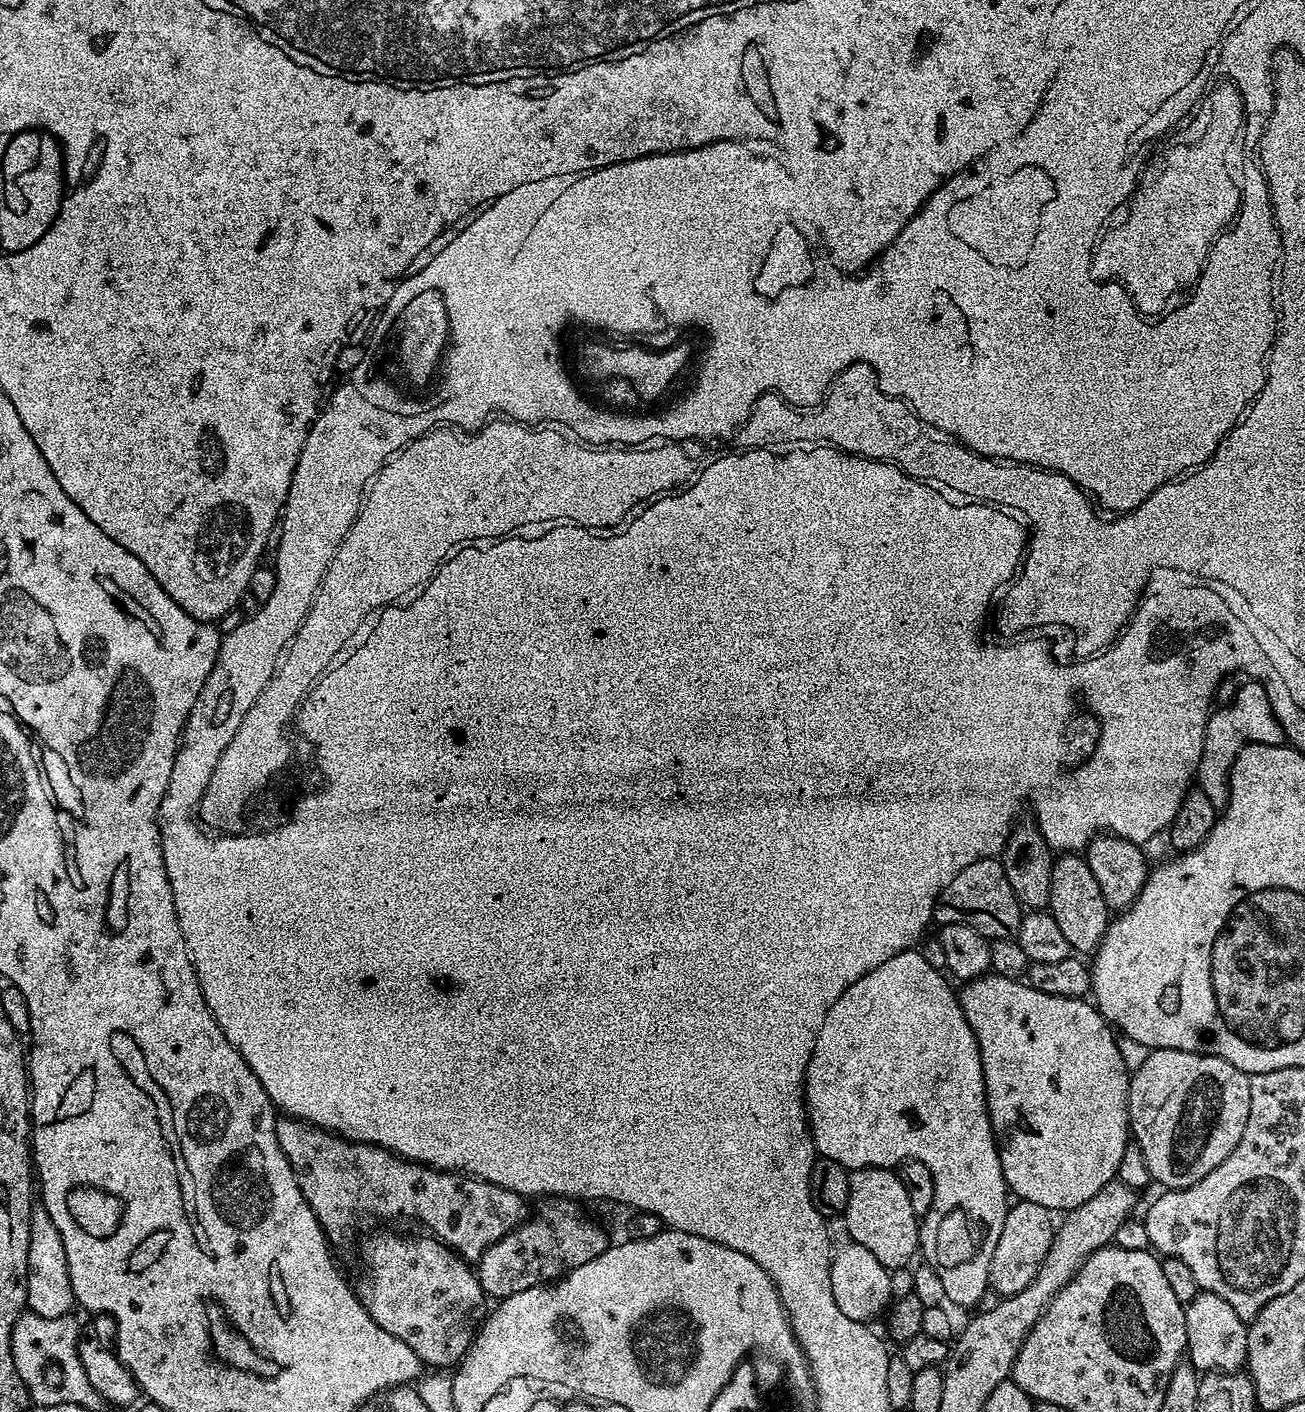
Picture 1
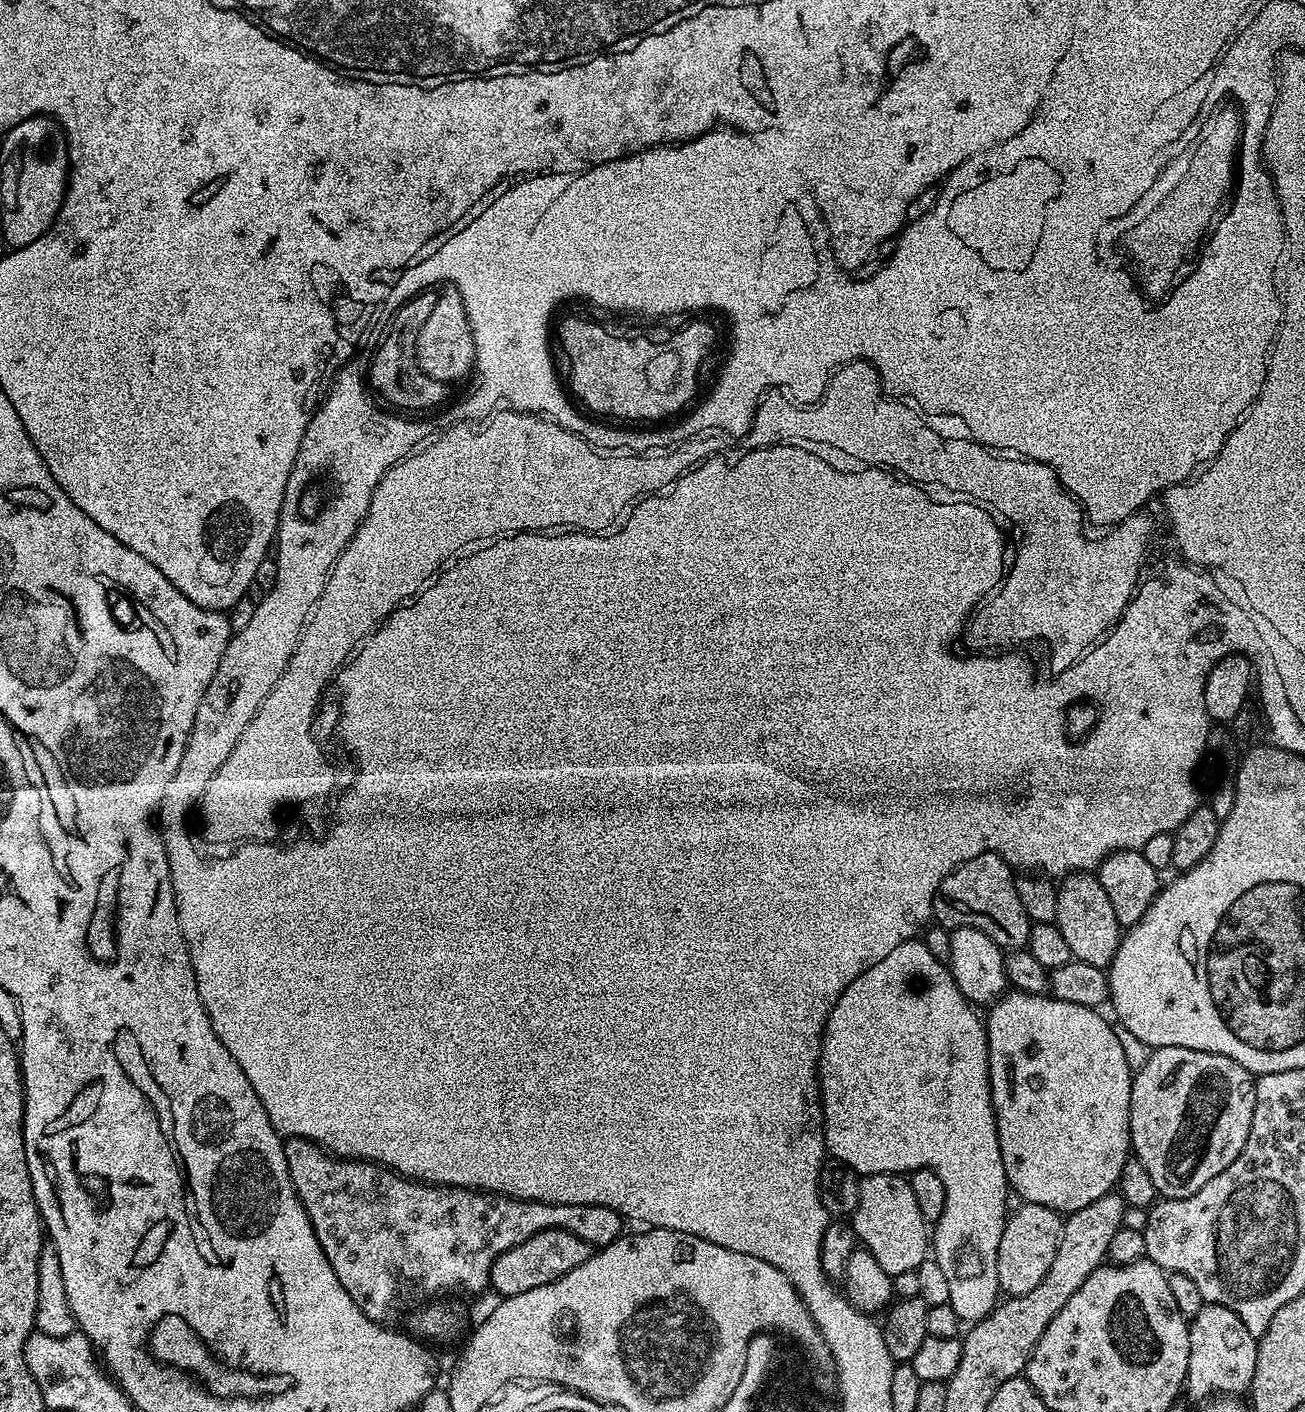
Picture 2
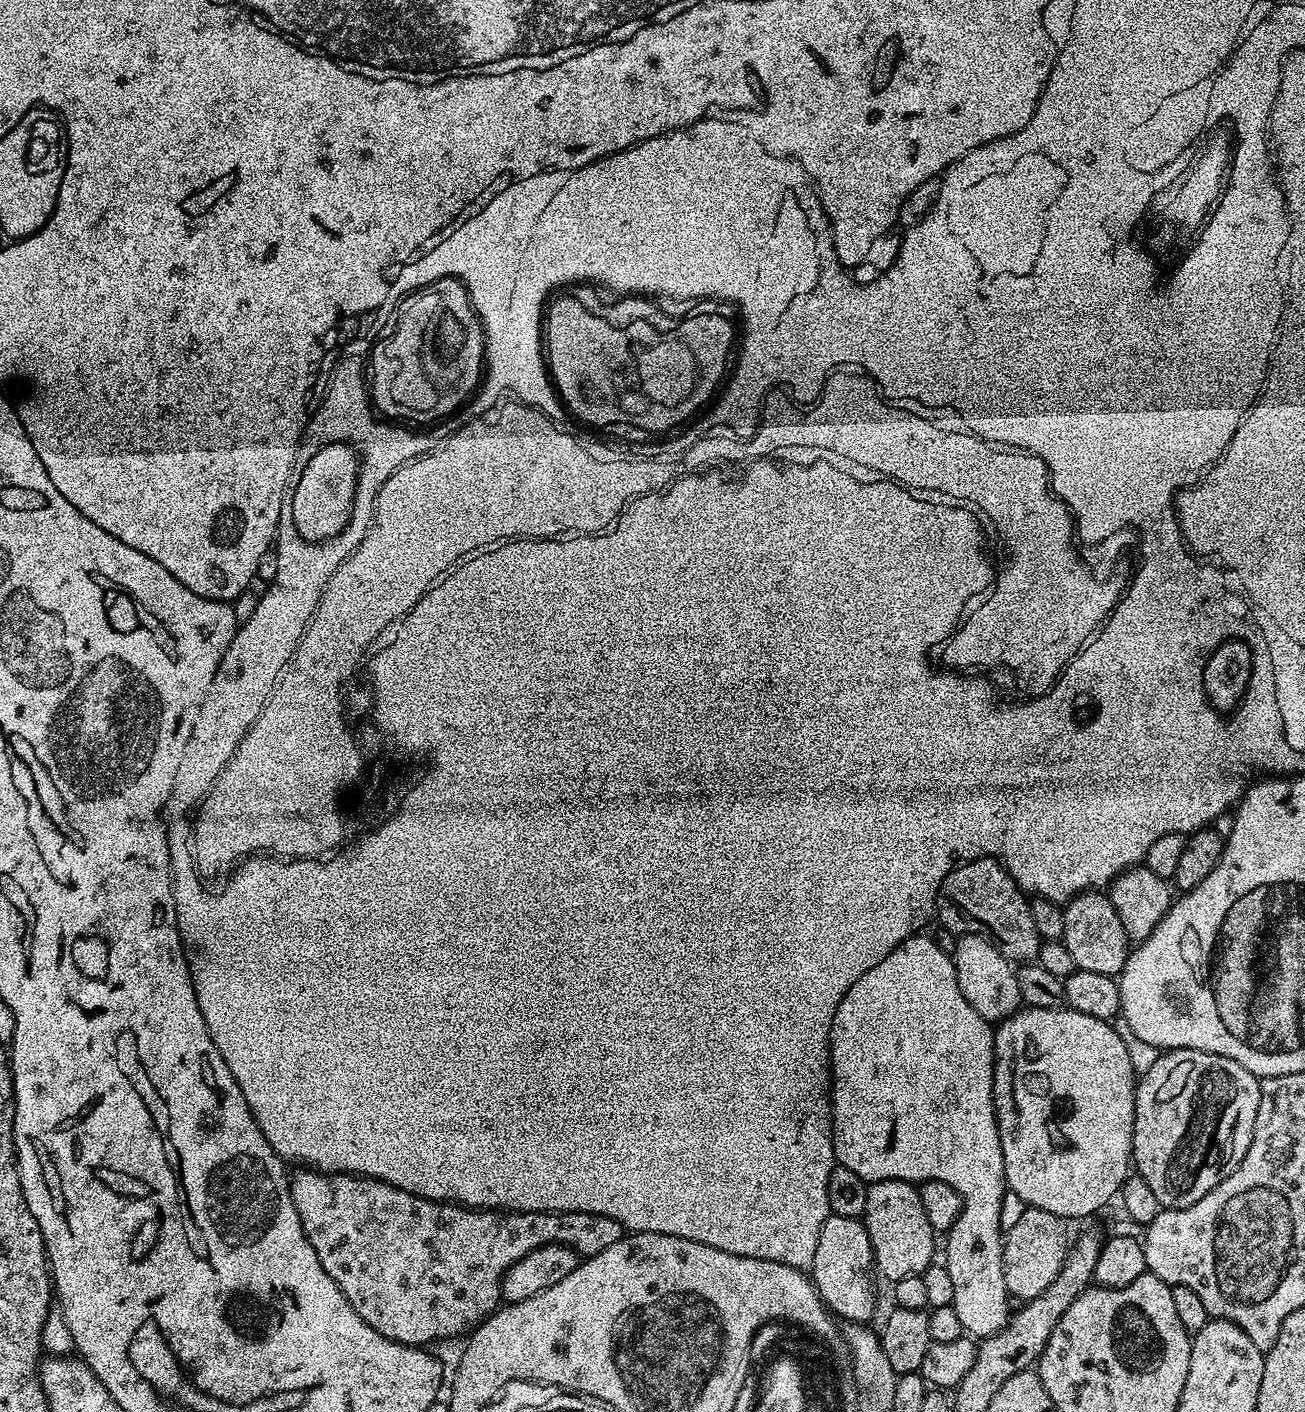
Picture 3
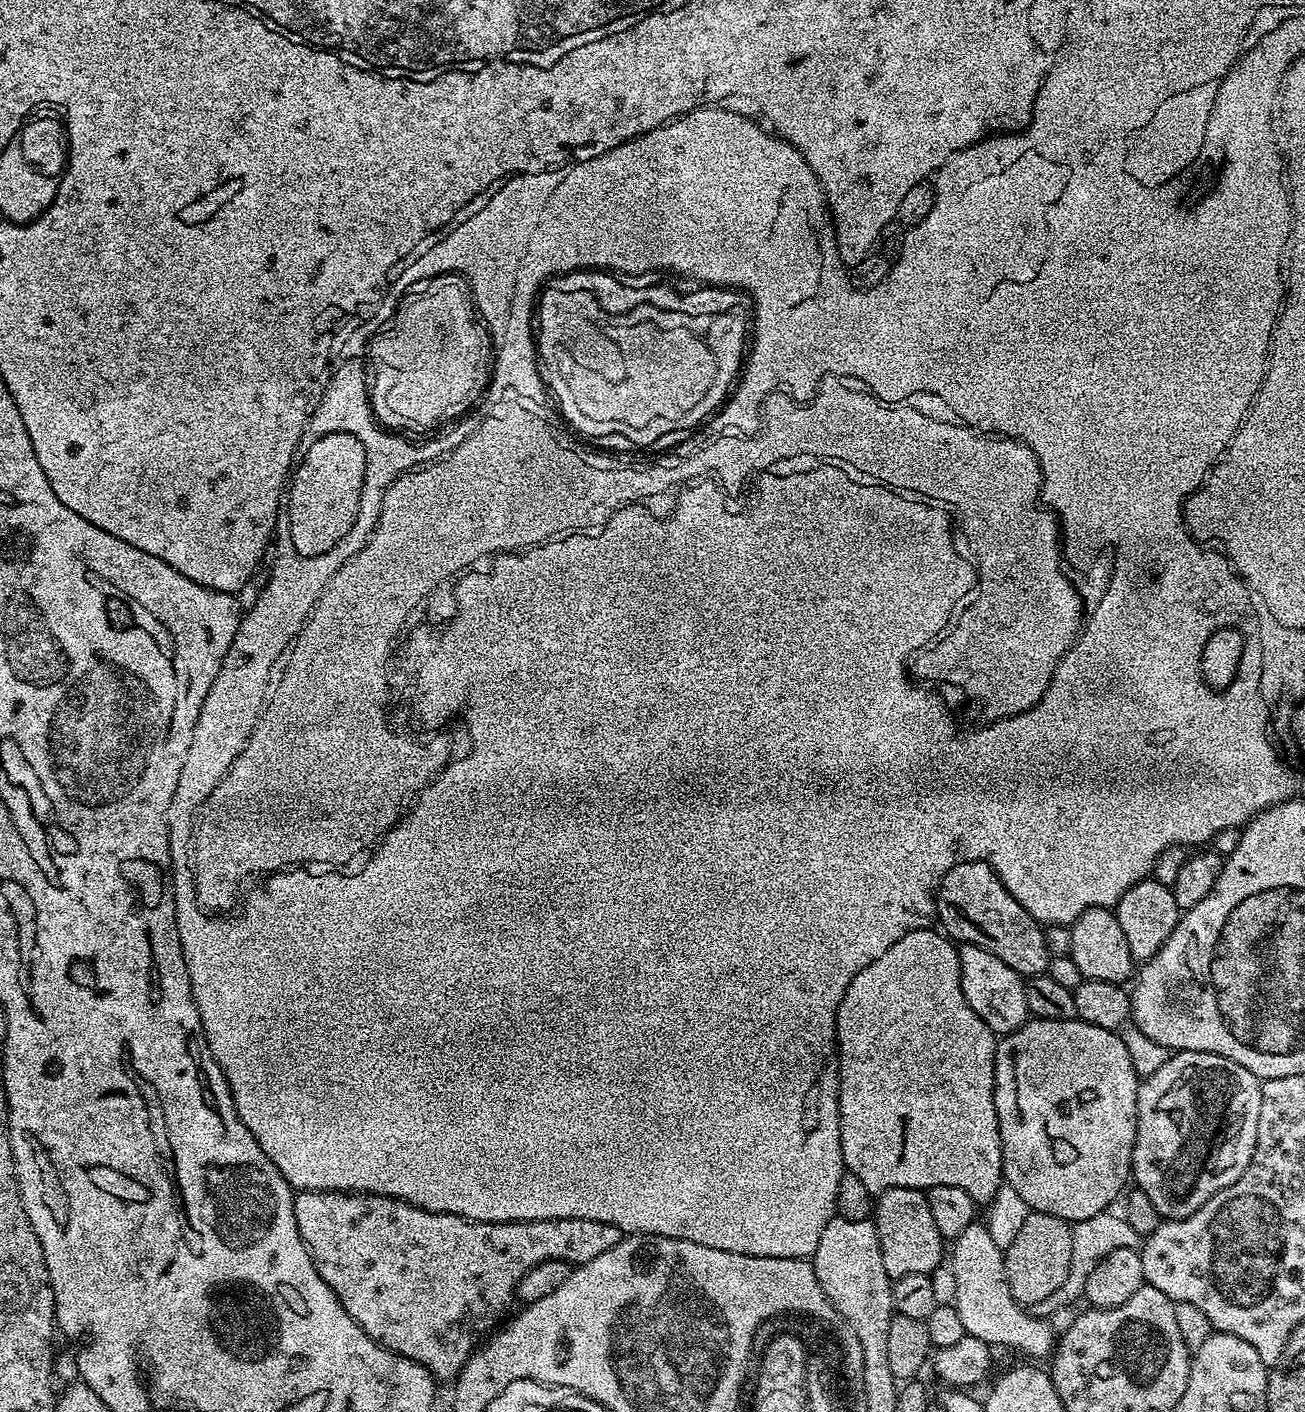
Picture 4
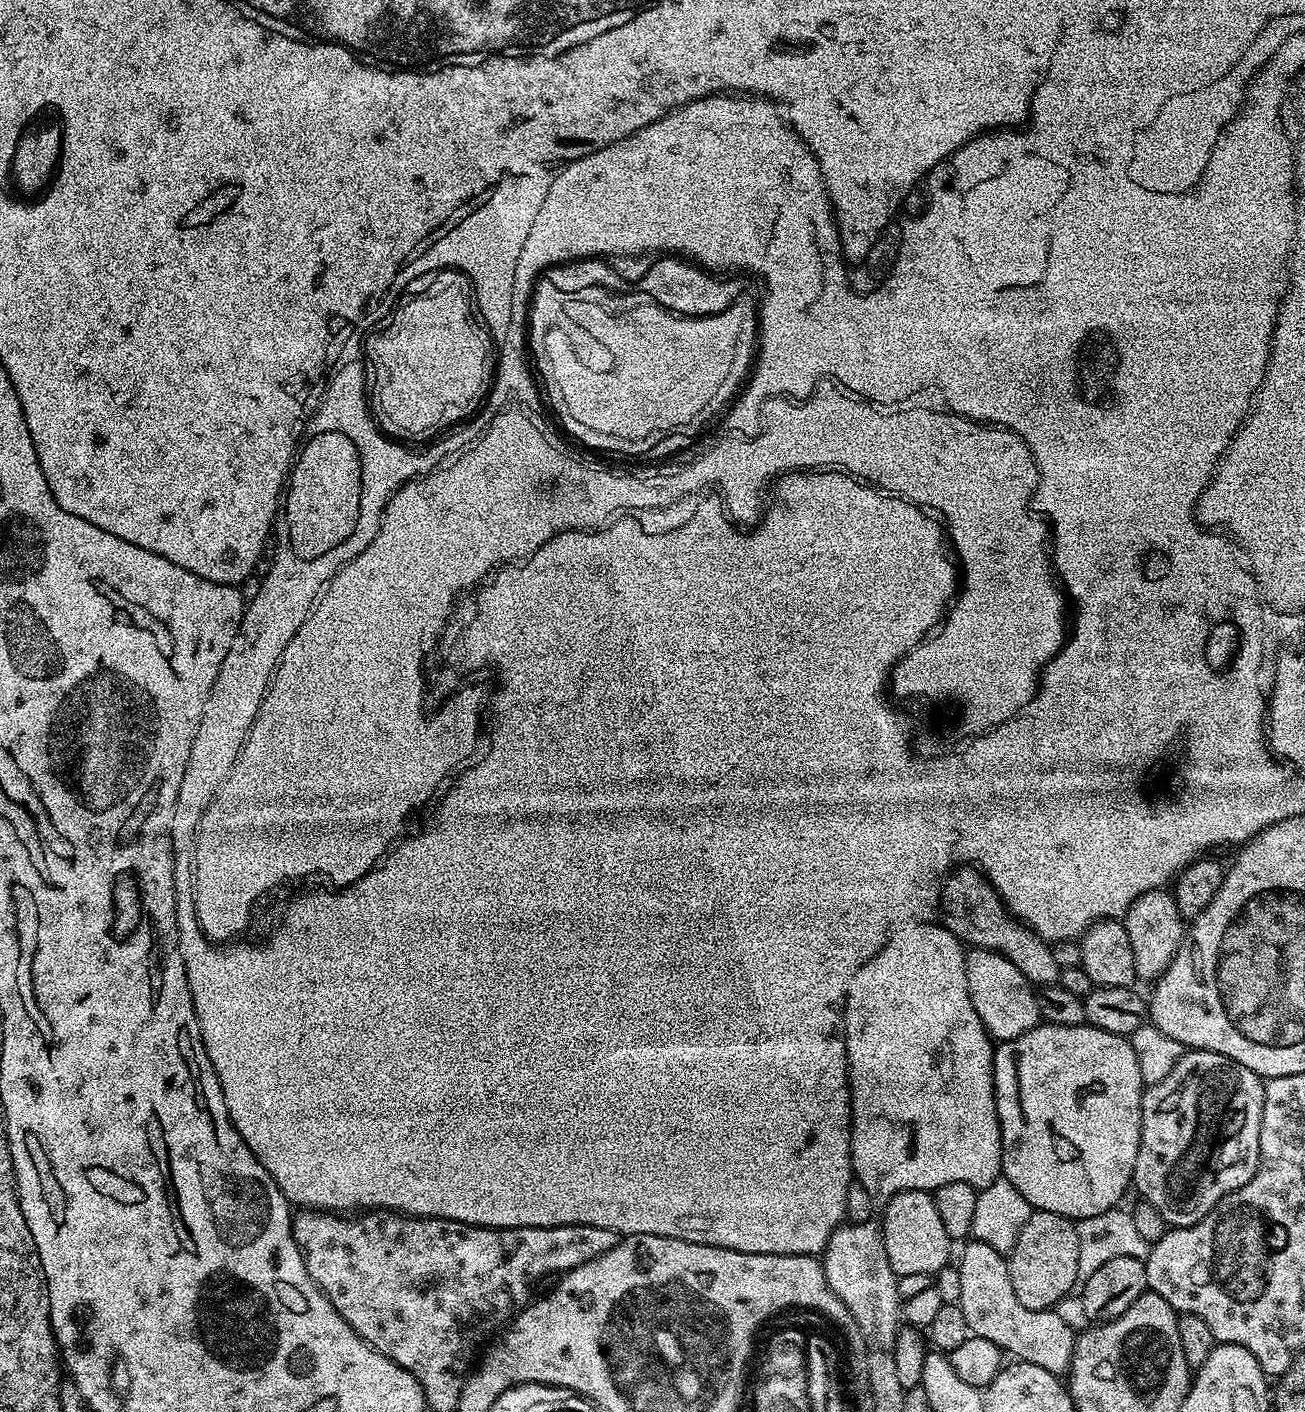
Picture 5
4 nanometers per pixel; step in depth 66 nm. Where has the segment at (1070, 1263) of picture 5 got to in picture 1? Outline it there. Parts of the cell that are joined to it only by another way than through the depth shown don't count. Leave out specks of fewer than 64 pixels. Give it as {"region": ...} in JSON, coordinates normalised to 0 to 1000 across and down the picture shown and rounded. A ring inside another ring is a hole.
{"region":[[[779,850],[773,855],[771,865],[768,865],[768,874],[765,874],[765,882],[762,882],[762,891],[759,891],[759,914],[770,919],[786,914],[792,902],[795,902],[798,891],[802,891],[802,885],[805,885],[807,872],[808,861],[804,856],[795,854],[795,851]]]}

